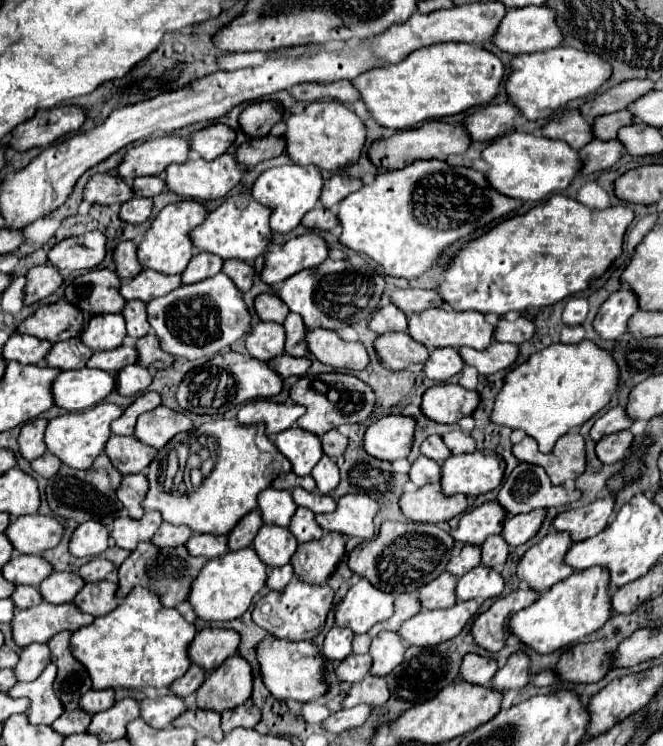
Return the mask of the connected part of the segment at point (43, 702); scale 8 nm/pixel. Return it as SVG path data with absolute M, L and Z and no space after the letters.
M47 665L35 681L15 683L15 687L7 691L7 695L13 699L27 697L31 701L27 709L27 719L31 725L51 725L63 713L63 707L59 707L59 699L55 699L53 693L53 681L55 665Z

